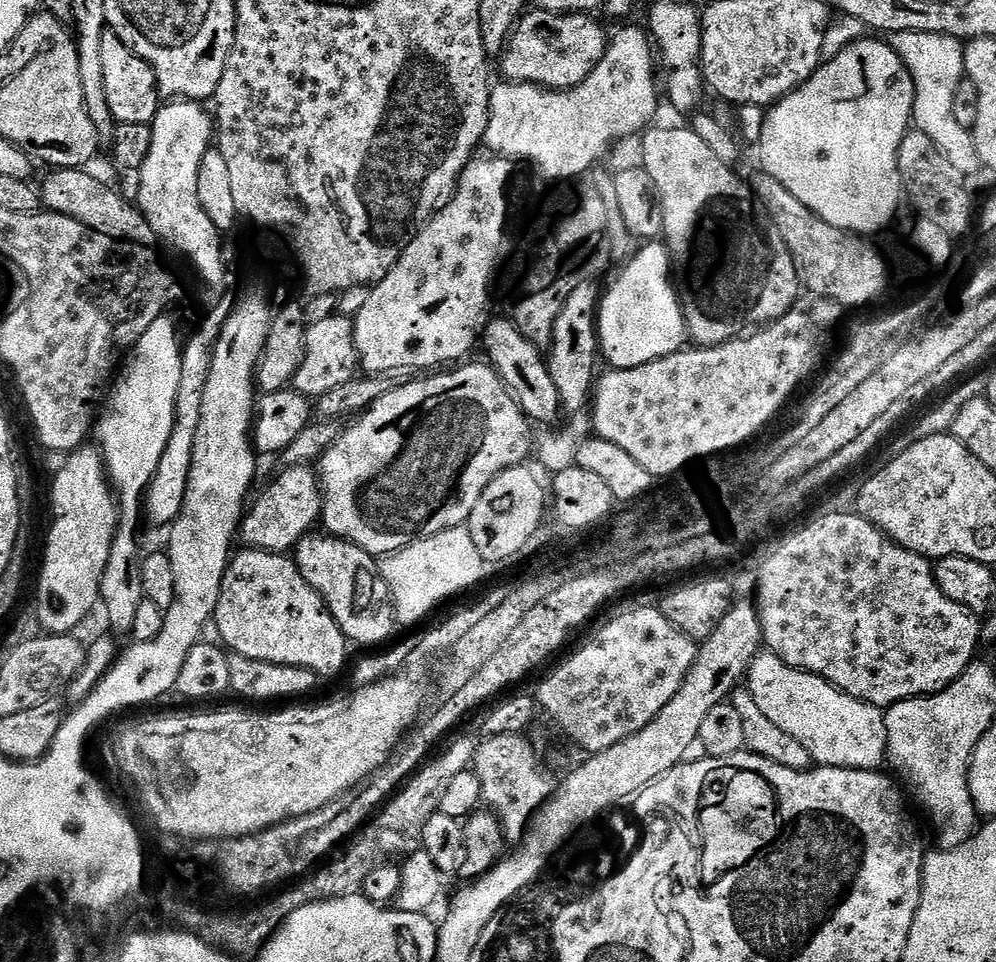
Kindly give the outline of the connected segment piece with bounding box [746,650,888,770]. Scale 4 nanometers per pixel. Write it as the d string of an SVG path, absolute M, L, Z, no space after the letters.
M761 650L748 666L746 687L762 714L766 714L774 726L786 730L790 738L798 738L798 742L810 750L817 765L876 770L885 763L888 743L884 712L846 695L821 676L792 668L783 664L782 658Z

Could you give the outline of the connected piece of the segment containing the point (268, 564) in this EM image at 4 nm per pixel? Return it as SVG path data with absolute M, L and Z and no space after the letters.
M251 546L243 550L245 552L237 551L229 559L214 613L214 625L224 639L223 647L238 656L308 668L321 677L338 675L348 660L350 642L342 634L338 622L334 622L324 599L313 590L310 582L306 582L306 578L302 578L295 559Z

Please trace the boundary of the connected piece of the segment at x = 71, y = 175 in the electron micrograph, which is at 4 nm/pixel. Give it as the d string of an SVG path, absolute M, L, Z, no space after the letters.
M57 168L49 171L44 185L40 188L40 196L44 199L43 207L50 212L57 212L66 218L74 218L74 222L82 222L90 230L98 230L98 234L106 234L121 242L151 245L154 240L152 227L140 211L139 207L127 204L108 184L103 184L96 176L91 176L84 168Z

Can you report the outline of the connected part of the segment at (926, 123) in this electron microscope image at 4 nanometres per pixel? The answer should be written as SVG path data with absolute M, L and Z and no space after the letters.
M902 30L890 36L893 50L902 58L902 62L910 70L916 97L912 107L912 124L915 131L934 138L936 145L950 158L950 162L959 164L961 169L968 170L977 163L974 136L969 129L958 126L958 118L954 118L954 94L961 80L965 79L964 49L965 45L946 34L934 32L915 32Z

